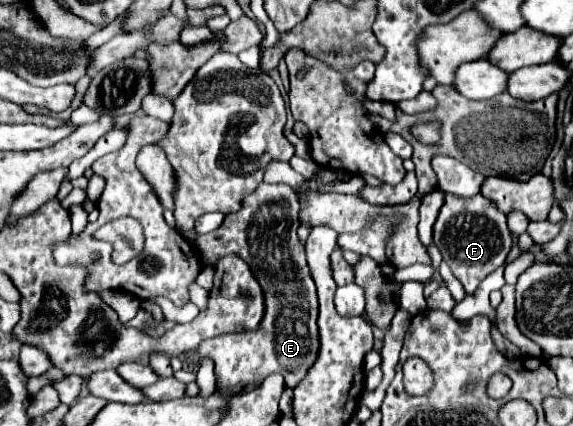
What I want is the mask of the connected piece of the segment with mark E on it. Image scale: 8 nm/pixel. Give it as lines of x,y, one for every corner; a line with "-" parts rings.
261,182
257,190
245,198
239,212
225,216
221,228
195,238
195,248
209,266
215,266
221,256
237,254
249,264
265,292
265,320
261,320
257,332
213,336
197,348
199,358
213,358
216,391
223,396
249,392
273,372
287,372
289,388
295,388
317,358
317,290
305,260
305,244
297,236
299,224
299,200
295,190
287,184

